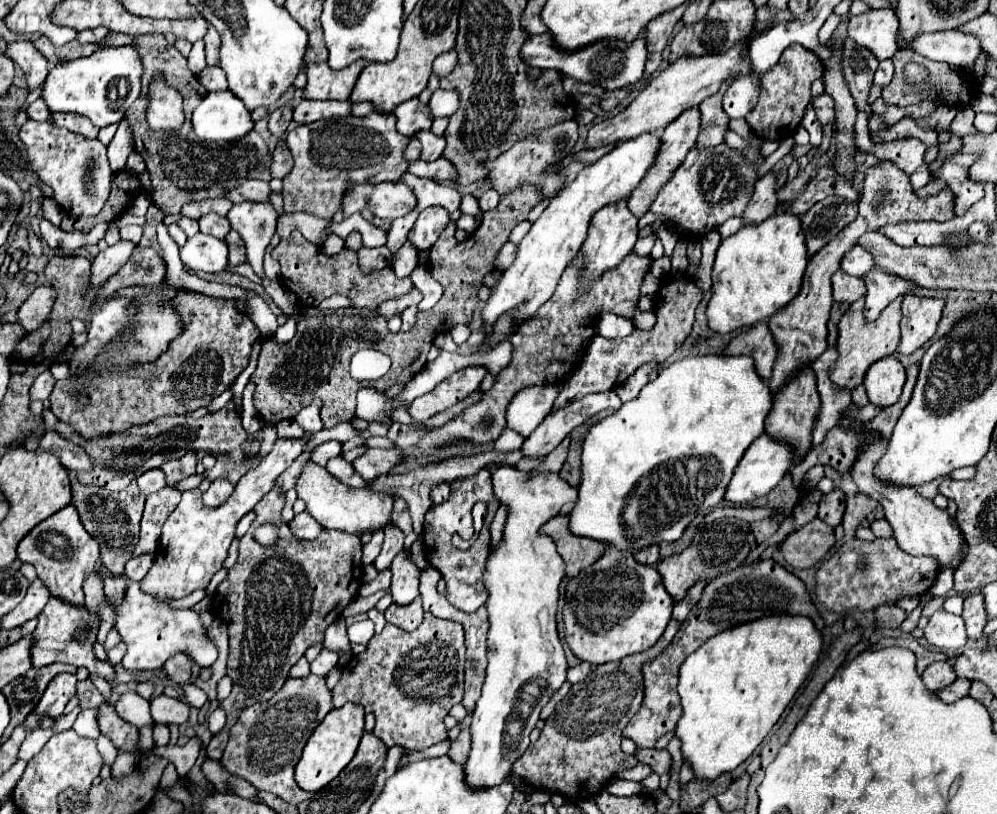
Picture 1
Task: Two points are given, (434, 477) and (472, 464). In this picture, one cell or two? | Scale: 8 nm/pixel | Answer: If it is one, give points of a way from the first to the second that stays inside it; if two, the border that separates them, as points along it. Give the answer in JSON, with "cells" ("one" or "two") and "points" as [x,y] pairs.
{"cells":"one","points":[[453,470]]}

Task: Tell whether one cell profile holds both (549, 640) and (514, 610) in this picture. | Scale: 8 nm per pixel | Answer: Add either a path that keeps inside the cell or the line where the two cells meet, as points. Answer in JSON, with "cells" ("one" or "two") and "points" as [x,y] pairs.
{"cells":"one","points":[[541,641]]}

